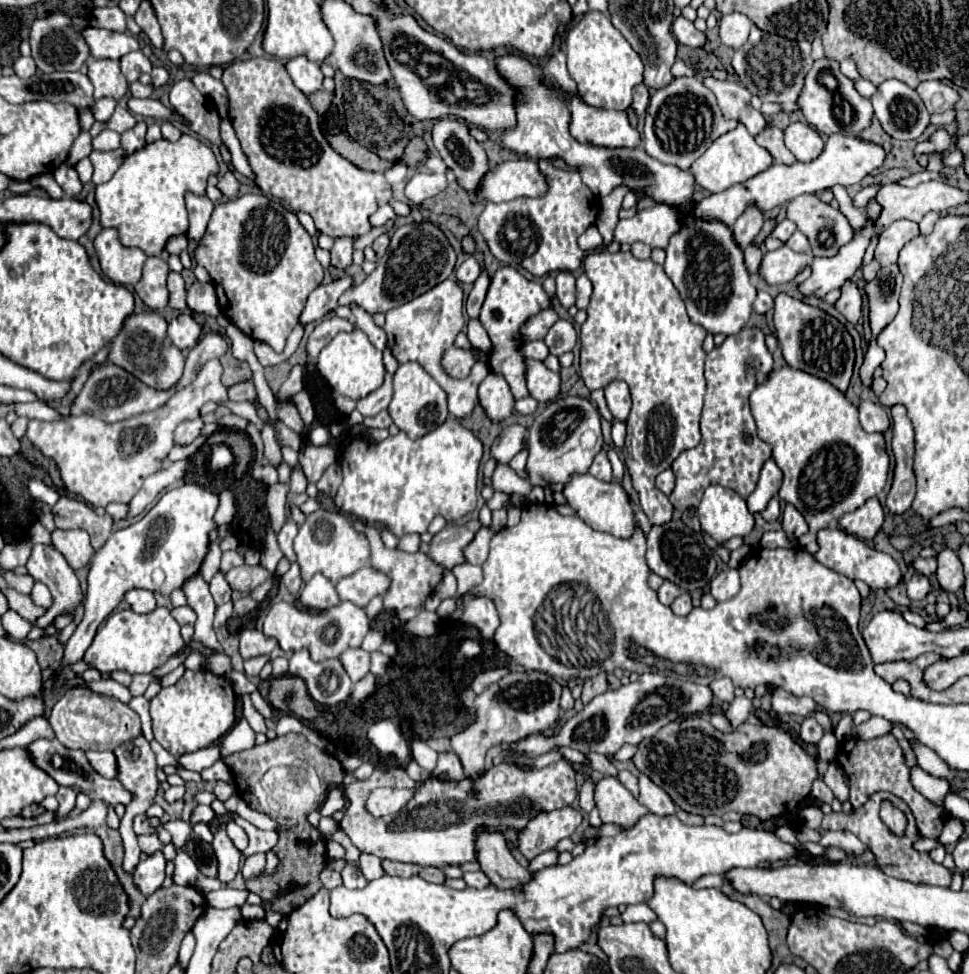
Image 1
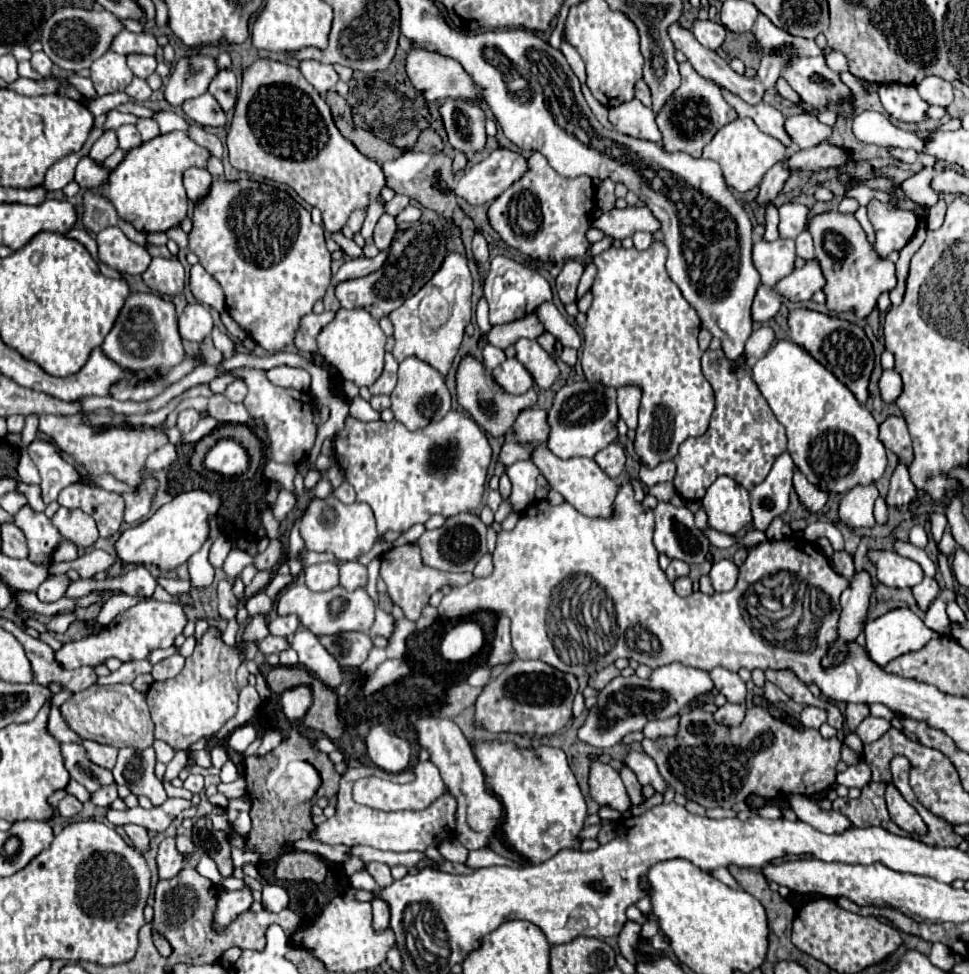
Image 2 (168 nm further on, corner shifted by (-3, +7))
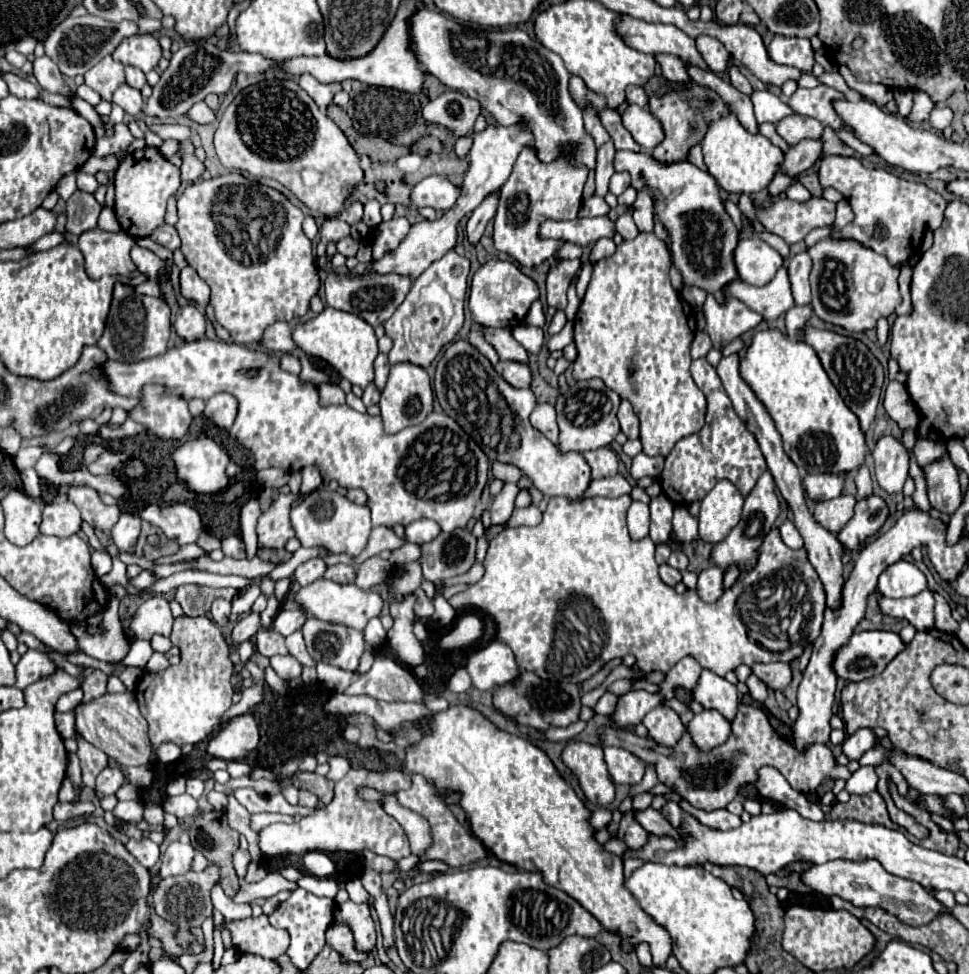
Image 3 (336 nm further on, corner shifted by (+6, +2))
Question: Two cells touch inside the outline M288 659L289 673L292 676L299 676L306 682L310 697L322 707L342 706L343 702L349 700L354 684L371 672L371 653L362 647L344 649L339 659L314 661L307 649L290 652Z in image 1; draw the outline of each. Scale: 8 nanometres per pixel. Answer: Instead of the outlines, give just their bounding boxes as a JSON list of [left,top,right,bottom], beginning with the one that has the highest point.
[[339,647,371,684],[288,649,354,706]]

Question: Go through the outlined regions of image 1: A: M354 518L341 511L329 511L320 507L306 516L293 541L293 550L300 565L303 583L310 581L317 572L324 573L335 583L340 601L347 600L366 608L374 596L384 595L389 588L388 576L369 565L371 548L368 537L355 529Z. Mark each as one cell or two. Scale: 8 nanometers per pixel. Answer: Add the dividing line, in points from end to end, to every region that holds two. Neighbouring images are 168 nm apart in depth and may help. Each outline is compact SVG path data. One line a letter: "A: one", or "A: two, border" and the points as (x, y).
A: two, border (367, 564), (341, 577), (335, 583)

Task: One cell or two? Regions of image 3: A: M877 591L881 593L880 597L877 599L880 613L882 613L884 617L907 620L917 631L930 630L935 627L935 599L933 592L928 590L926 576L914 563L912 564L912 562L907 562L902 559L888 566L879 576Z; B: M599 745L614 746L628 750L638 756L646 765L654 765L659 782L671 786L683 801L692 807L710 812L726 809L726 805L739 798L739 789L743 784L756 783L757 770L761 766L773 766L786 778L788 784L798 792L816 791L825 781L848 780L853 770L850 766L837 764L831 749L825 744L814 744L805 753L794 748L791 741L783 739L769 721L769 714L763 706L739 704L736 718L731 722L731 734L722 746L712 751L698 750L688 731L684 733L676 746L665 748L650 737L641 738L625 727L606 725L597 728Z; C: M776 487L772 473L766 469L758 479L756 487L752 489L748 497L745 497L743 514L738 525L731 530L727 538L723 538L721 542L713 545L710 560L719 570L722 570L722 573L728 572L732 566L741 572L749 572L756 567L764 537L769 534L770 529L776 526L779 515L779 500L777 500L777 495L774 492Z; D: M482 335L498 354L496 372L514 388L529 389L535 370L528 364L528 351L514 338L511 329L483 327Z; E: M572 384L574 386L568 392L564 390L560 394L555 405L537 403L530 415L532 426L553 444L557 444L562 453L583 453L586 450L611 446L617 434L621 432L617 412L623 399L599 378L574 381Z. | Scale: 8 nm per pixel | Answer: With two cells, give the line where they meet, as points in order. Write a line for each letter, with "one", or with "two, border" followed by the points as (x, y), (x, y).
A: two, border (927, 589), (905, 597), (894, 598), (881, 595)
B: one
C: one
D: two, border (499, 360), (511, 359), (527, 363)
E: two, border (555, 405), (554, 409), (558, 427), (557, 443)

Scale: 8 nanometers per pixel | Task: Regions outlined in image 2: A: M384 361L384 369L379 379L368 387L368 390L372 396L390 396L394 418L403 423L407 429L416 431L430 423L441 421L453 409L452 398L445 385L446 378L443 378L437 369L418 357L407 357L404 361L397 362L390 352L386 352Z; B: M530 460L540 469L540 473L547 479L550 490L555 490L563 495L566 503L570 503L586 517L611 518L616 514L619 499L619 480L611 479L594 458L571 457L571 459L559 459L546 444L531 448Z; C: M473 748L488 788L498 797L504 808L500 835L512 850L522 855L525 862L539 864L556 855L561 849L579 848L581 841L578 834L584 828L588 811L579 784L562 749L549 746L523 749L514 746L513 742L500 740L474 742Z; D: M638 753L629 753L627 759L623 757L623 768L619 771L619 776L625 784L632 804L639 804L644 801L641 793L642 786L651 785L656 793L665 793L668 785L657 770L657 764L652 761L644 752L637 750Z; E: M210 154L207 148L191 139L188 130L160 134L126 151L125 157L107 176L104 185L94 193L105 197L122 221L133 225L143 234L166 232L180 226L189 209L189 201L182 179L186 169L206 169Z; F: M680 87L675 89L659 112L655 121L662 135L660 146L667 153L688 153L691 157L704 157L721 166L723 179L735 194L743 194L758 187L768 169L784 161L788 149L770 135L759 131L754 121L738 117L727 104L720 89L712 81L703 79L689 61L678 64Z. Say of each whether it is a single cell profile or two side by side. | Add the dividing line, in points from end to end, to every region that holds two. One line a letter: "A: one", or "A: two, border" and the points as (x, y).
A: two, border (399, 362), (397, 366), (397, 380), (390, 395)
B: one
C: one
D: two, border (624, 765), (630, 769), (642, 785)
E: one
F: two, border (737, 118), (727, 122), (710, 139), (702, 149), (702, 155)

